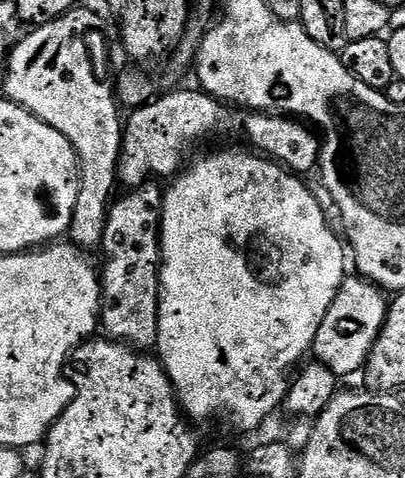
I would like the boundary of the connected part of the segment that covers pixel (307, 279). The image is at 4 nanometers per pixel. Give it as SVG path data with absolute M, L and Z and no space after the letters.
M250 149L244 150L219 150L216 154L207 154L204 158L199 158L191 167L180 169L179 173L174 175L171 187L166 187L163 196L163 220L159 224L159 340L157 343L157 357L163 363L163 371L167 374L167 379L171 381L175 388L175 396L179 400L179 405L188 419L203 422L206 418L215 418L218 414L224 414L225 417L231 418L231 422L239 430L255 430L271 413L282 407L283 398L287 395L289 385L289 373L287 369L298 367L304 361L303 353L310 351L315 344L317 336L317 328L321 324L321 320L325 316L325 312L329 312L329 304L333 304L333 300L339 291L339 285L343 283L345 271L343 271L343 250L345 254L344 243L331 232L331 226L327 223L327 218L323 215L323 210L319 207L317 199L311 195L311 190L307 186L303 186L304 179L298 174L292 174L285 166L279 165L278 162L258 153L252 152Z

